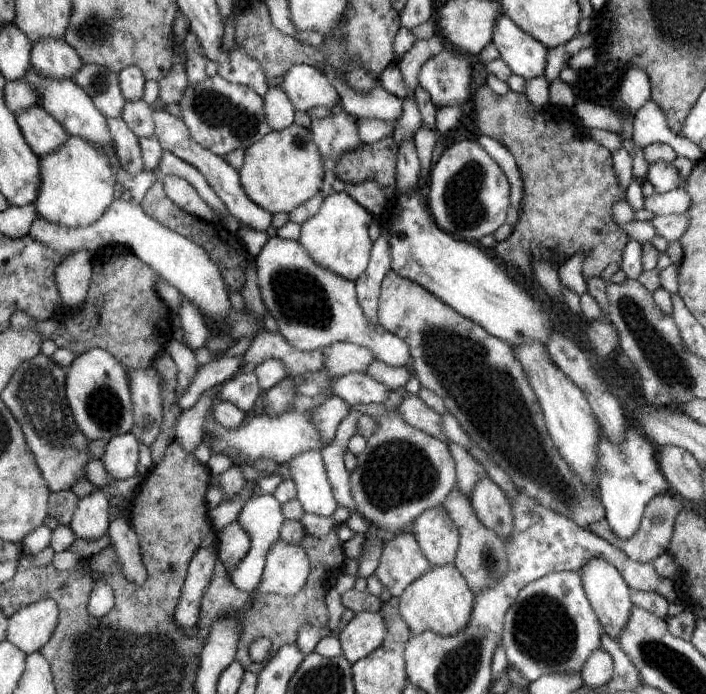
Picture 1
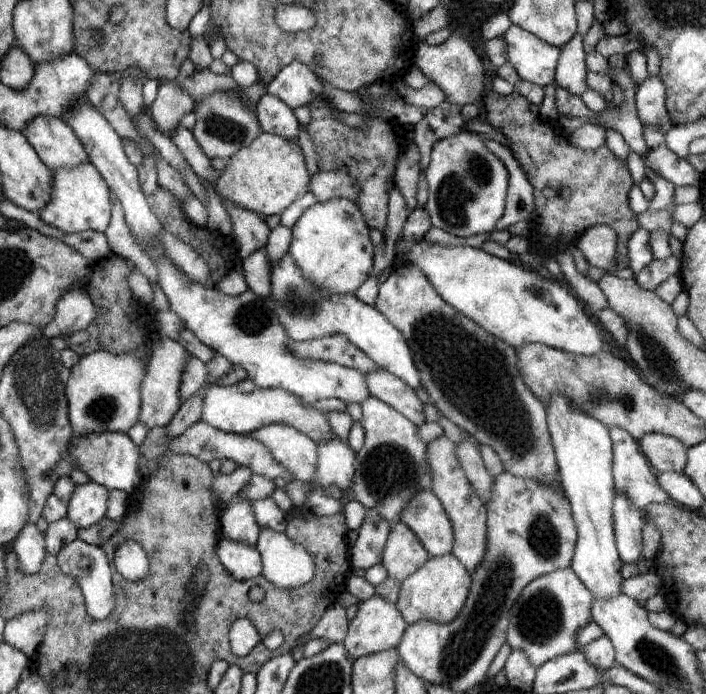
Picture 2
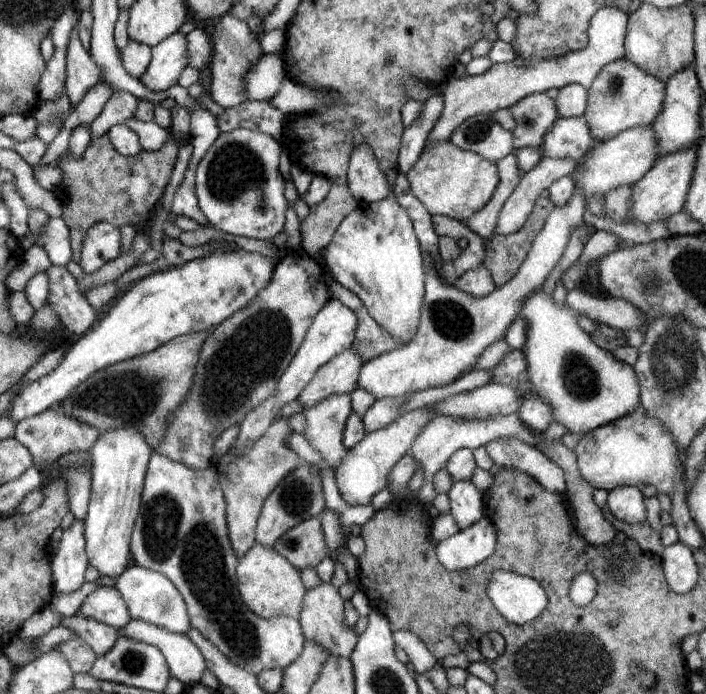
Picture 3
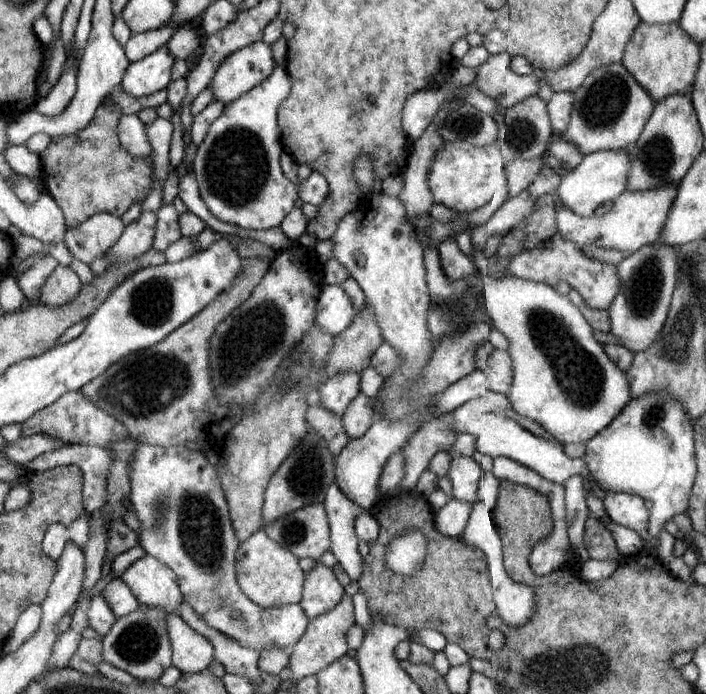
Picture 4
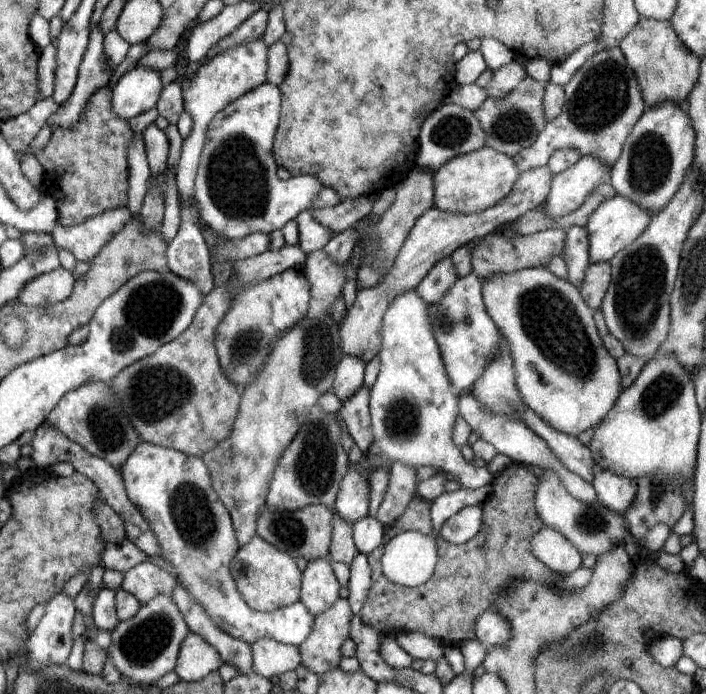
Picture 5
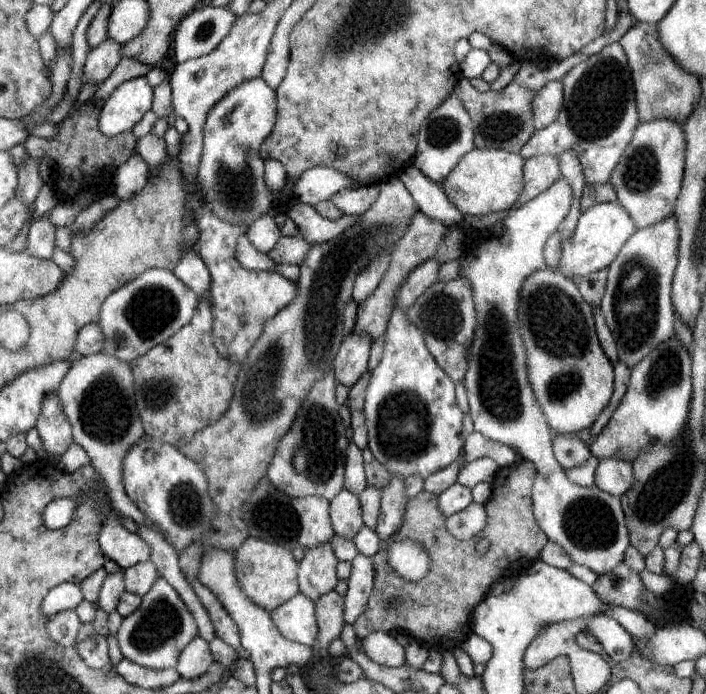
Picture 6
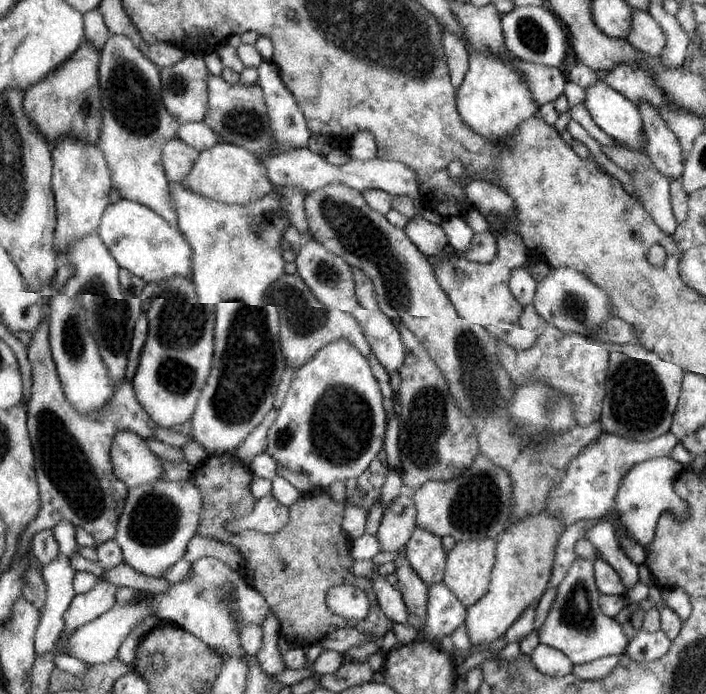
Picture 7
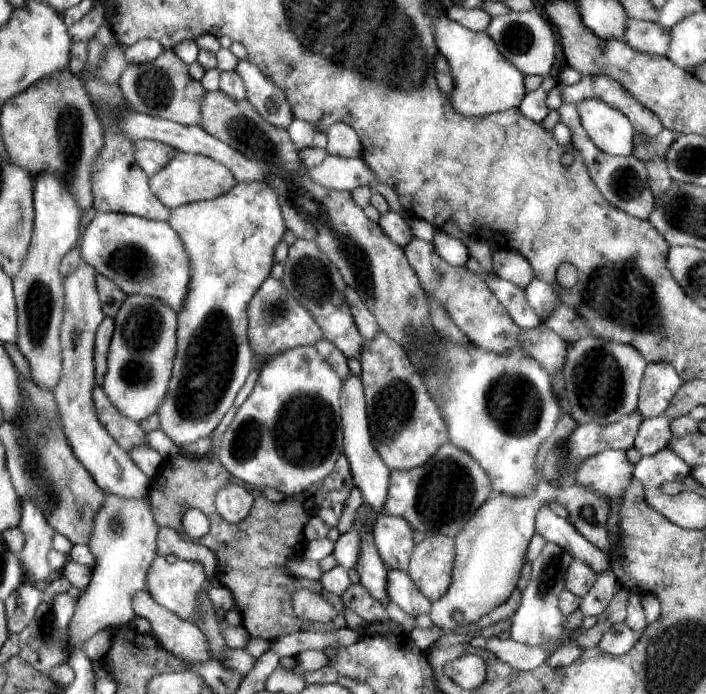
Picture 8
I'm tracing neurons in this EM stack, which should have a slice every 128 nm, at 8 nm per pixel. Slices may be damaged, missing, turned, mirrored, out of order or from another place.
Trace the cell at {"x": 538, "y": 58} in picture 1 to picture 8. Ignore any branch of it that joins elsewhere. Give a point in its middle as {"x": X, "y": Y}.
{"x": 611, "y": 131}

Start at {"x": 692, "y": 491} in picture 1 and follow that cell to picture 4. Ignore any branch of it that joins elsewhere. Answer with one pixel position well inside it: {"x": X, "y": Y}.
{"x": 74, "y": 420}

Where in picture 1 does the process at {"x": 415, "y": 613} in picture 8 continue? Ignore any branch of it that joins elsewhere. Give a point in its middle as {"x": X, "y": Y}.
{"x": 458, "y": 668}

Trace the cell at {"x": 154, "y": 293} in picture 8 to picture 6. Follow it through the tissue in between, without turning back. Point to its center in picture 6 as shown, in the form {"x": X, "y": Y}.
{"x": 601, "y": 231}

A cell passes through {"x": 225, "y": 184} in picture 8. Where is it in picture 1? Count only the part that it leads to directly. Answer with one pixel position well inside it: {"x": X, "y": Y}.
{"x": 284, "y": 169}

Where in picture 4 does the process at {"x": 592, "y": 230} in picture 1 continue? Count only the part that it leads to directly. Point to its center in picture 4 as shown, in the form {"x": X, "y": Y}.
{"x": 88, "y": 173}

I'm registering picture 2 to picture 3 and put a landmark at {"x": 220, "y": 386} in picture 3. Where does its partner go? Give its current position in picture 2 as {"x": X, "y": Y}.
{"x": 485, "y": 386}

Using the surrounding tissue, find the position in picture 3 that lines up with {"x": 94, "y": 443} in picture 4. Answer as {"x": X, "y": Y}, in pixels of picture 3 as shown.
{"x": 94, "y": 451}

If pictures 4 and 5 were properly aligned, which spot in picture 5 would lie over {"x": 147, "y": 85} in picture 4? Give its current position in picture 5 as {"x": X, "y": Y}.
{"x": 147, "y": 93}

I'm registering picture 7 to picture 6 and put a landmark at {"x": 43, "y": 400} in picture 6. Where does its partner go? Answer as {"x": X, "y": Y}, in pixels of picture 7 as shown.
{"x": 700, "y": 401}

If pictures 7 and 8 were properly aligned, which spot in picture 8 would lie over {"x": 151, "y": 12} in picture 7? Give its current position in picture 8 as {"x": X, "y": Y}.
{"x": 128, "y": 17}

